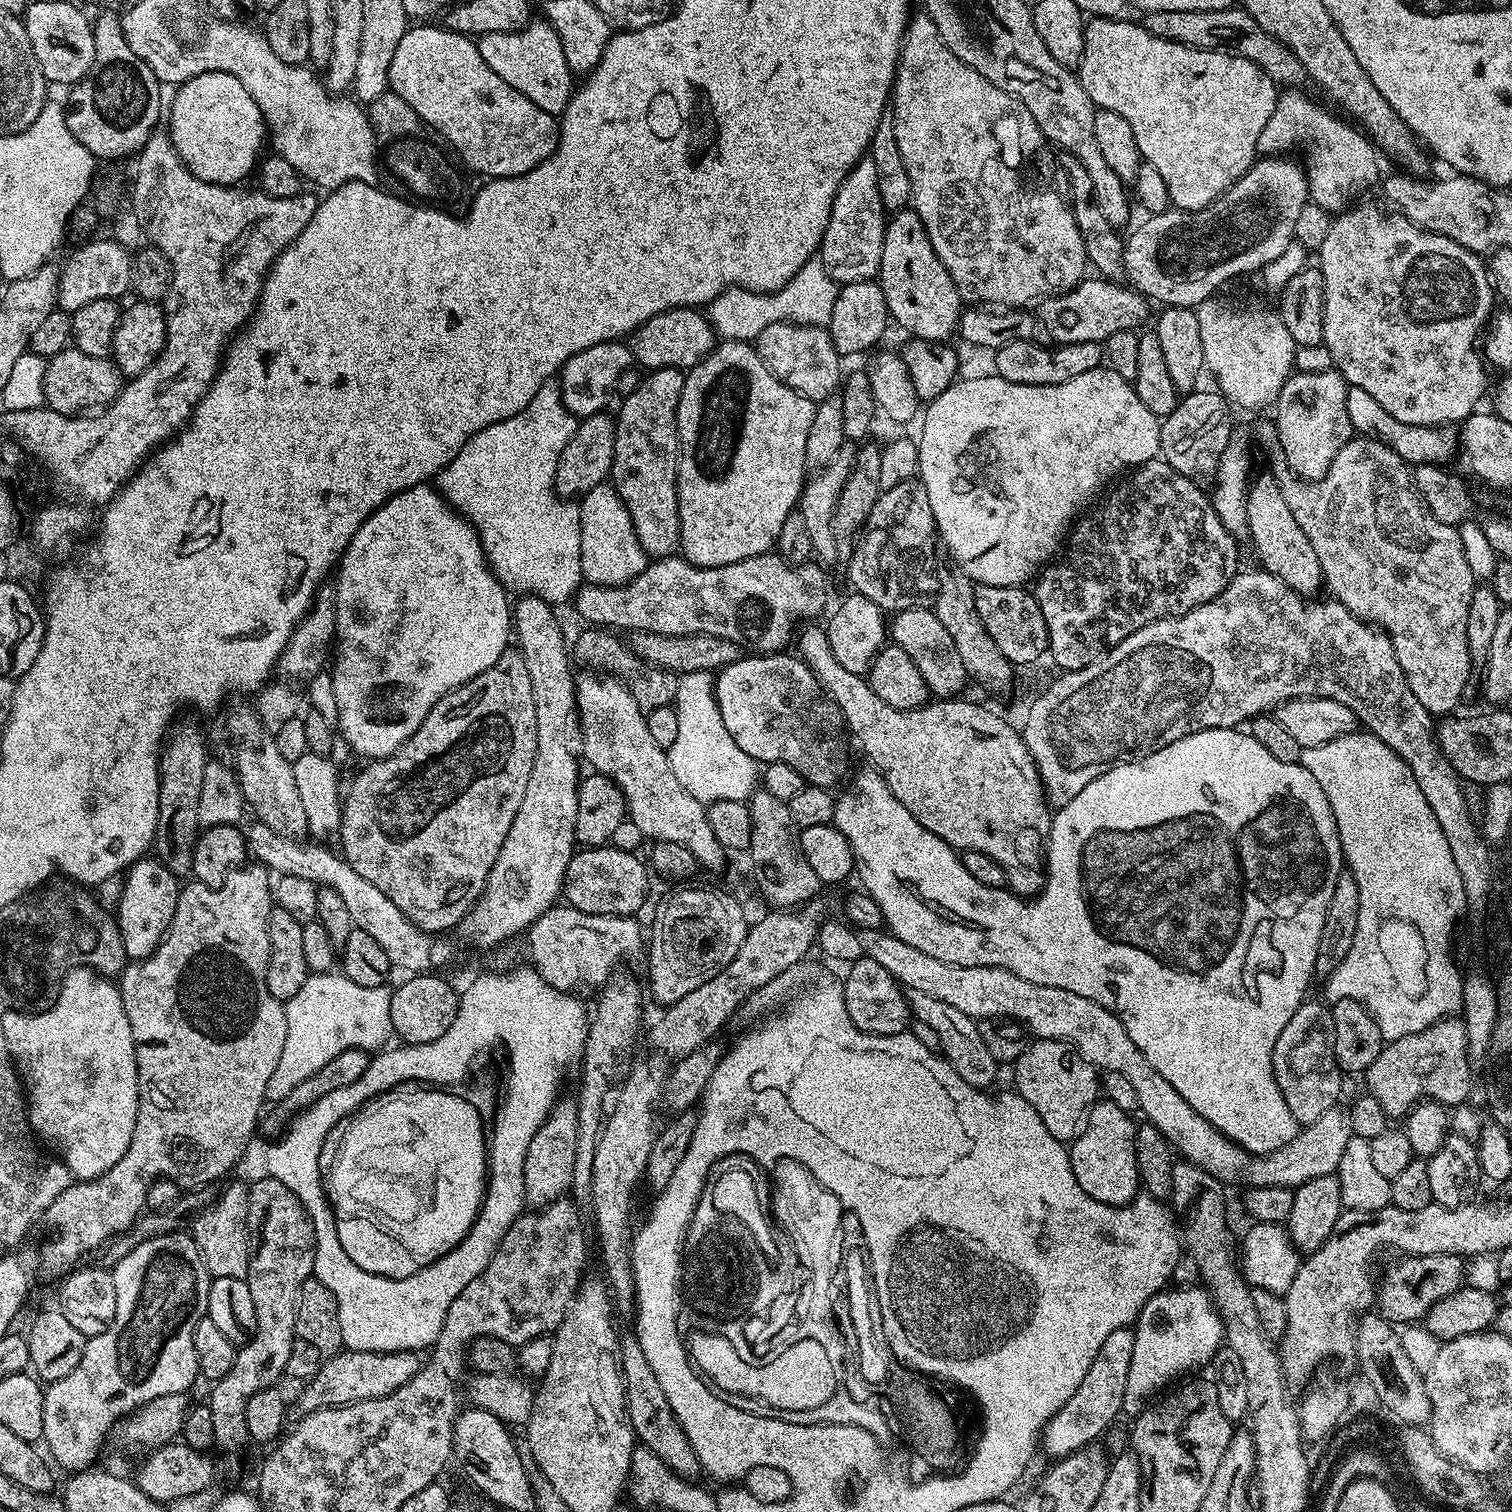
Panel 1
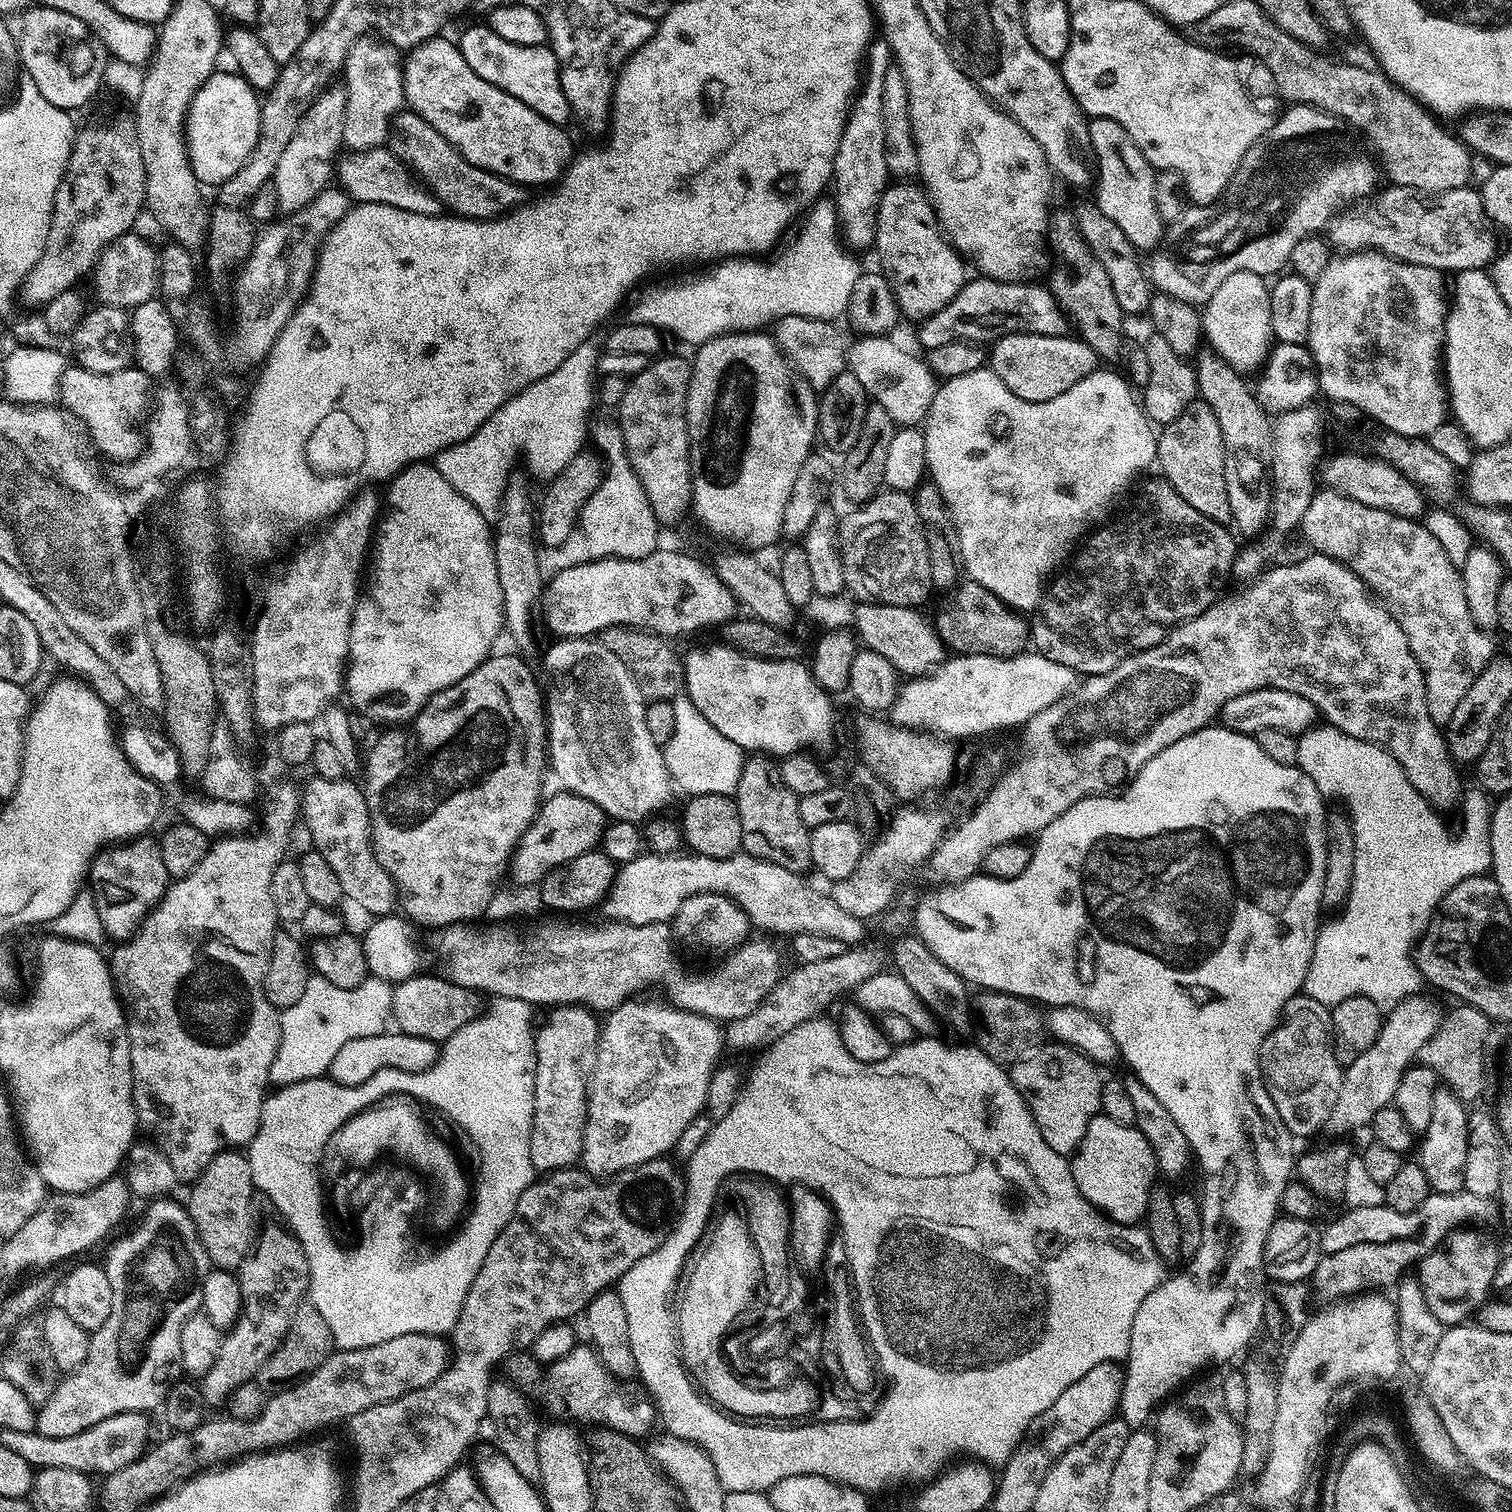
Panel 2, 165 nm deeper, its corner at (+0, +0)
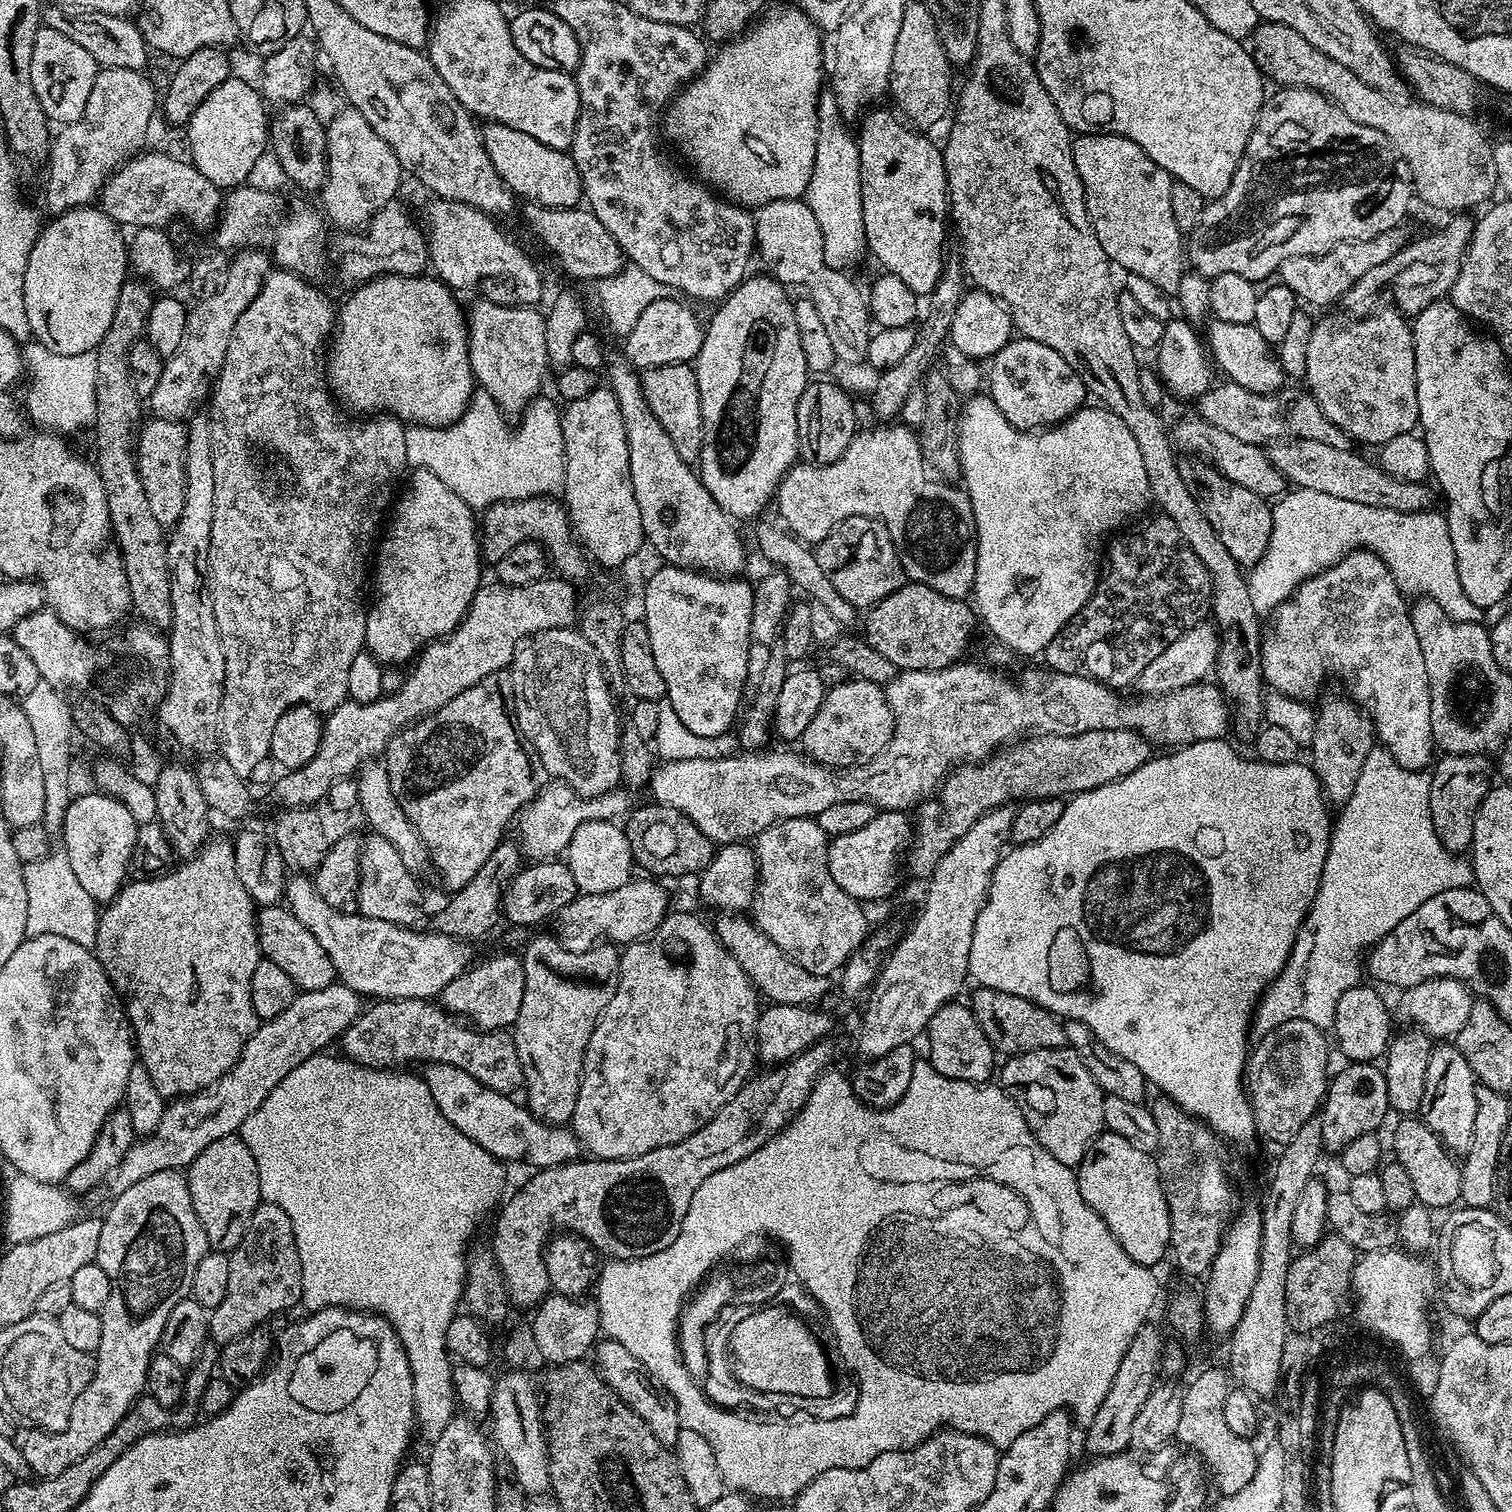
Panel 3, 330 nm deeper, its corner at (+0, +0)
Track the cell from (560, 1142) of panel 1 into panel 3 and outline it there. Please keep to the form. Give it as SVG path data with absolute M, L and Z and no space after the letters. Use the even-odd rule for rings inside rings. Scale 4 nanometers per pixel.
M555 935L536 936L522 951L526 990L522 994L522 1010L514 1025L514 1039L520 1065L524 1071L524 1084L528 1088L526 1107L532 1115L546 1124L564 1126L574 1114L578 1102L580 1076L584 1073L584 1051L590 1034L606 1010L620 977L620 952L611 942L600 942L585 952L574 952Z

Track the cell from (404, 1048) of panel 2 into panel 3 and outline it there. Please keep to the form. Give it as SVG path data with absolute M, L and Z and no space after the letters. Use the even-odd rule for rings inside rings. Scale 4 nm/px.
M449 1064L423 1065L422 1082L430 1090L440 1112L466 1138L470 1138L482 1150L486 1150L501 1162L529 1160L533 1169L556 1168L560 1164L571 1164L577 1159L578 1141L567 1127L546 1124L532 1115L527 1107L512 1101L511 1095L495 1092L479 1084L466 1070Z

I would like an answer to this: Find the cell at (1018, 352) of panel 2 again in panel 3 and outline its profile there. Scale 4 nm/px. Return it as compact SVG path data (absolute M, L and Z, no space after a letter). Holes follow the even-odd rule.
M1013 338L1006 346L1002 346L1002 350L998 350L996 356L991 357L991 364L992 369L986 372L987 384L989 382L987 391L998 410L1002 410L1004 417L1016 428L1040 430L1045 426L1062 424L1079 408L1085 407L1087 400L1084 399L1090 395L1085 377L1077 369L1072 368L1070 362L1066 362L1066 358L1058 354L1058 350L1050 350L1050 346L1042 342Z

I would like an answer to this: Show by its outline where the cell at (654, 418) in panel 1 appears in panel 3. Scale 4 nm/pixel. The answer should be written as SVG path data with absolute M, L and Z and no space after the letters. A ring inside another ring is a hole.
M686 363L645 368L640 372L640 385L654 418L662 422L662 430L670 434L670 442L674 442L678 454L682 454L686 461L699 461L704 441L704 427L695 367L691 363Z

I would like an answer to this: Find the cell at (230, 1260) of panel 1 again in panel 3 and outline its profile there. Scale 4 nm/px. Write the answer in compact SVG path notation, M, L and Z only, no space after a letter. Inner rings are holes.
M240 1134L218 1138L218 1142L210 1142L210 1146L206 1146L206 1150L194 1158L194 1162L186 1169L186 1175L194 1214L206 1234L209 1249L231 1253L242 1242L246 1226L262 1202L260 1179L250 1146L246 1146Z

